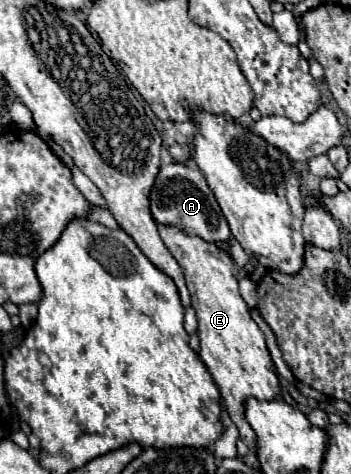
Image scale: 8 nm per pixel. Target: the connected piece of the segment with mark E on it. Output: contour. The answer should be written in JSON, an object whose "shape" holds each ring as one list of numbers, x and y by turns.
{"shape":[[160,224,158,232,166,248,180,264,188,292,192,296,192,308,196,310,196,318,198,318,198,330,196,330,200,338,198,356,206,364,216,386,220,388,230,418,240,430,240,438,254,452,256,440,250,424,244,420,244,400,250,396,258,400,274,400,278,398,280,384,264,342,264,334,250,318,248,306,238,292,238,278,234,276,236,264,232,256,226,250,222,250,218,244,206,242,200,236,188,236,178,226]]}

